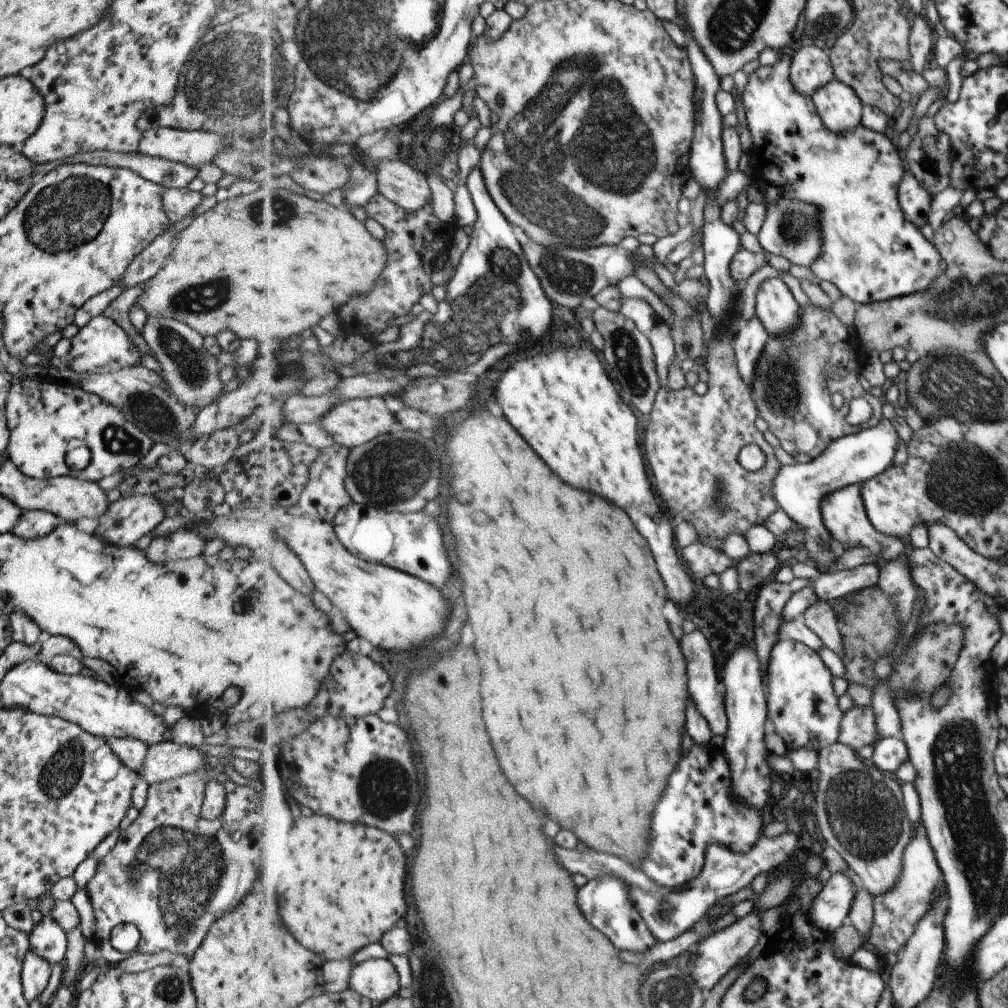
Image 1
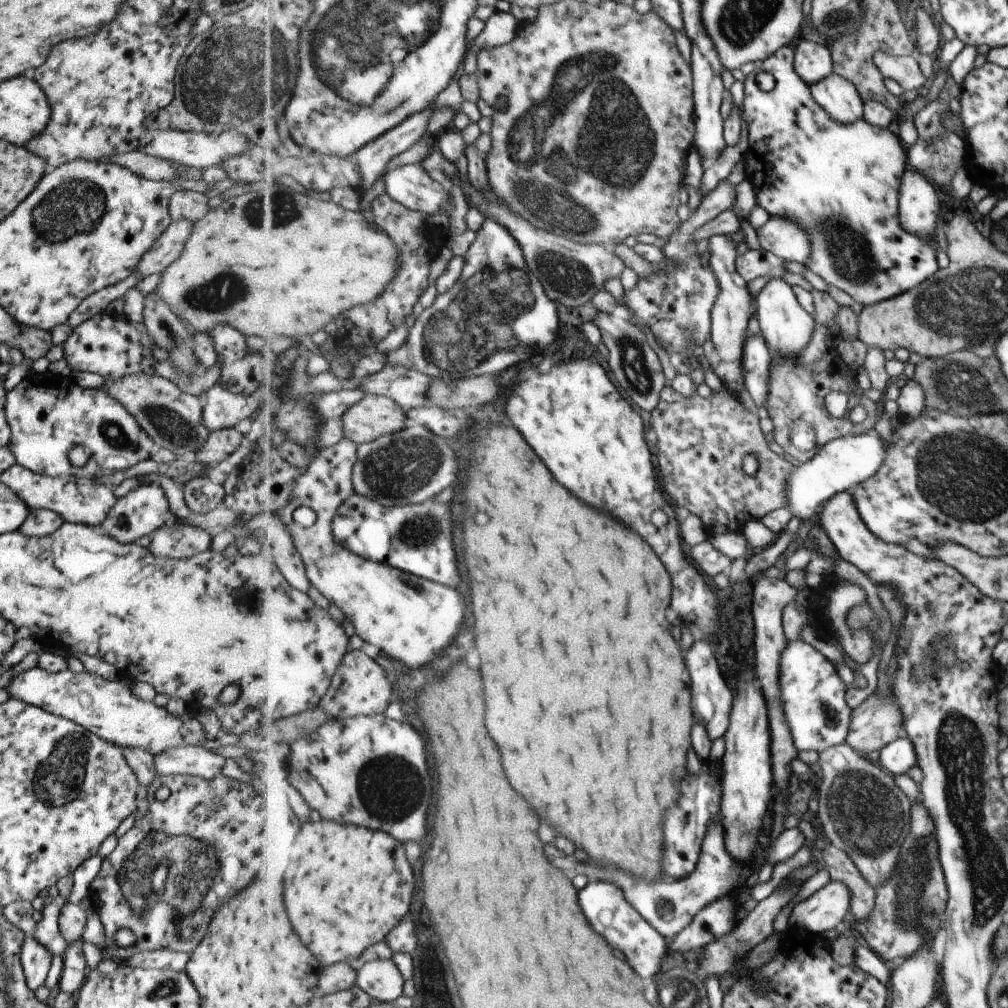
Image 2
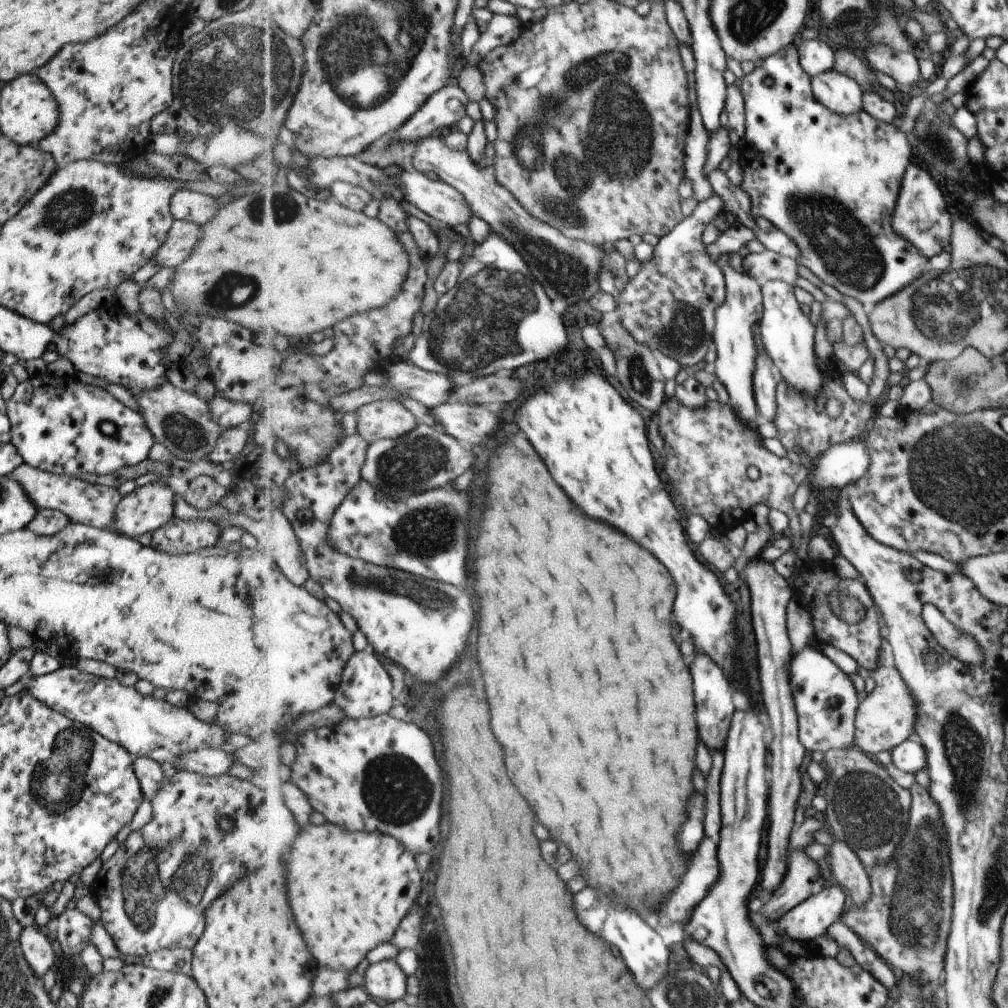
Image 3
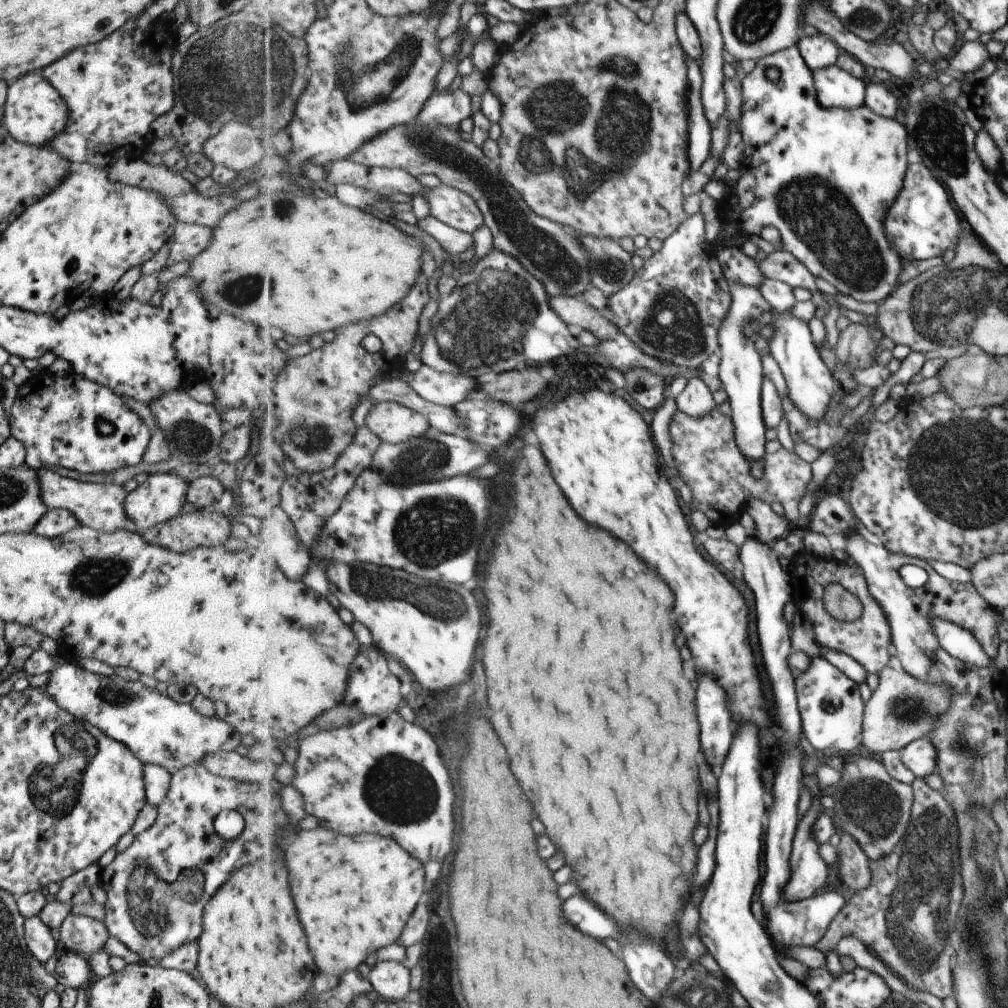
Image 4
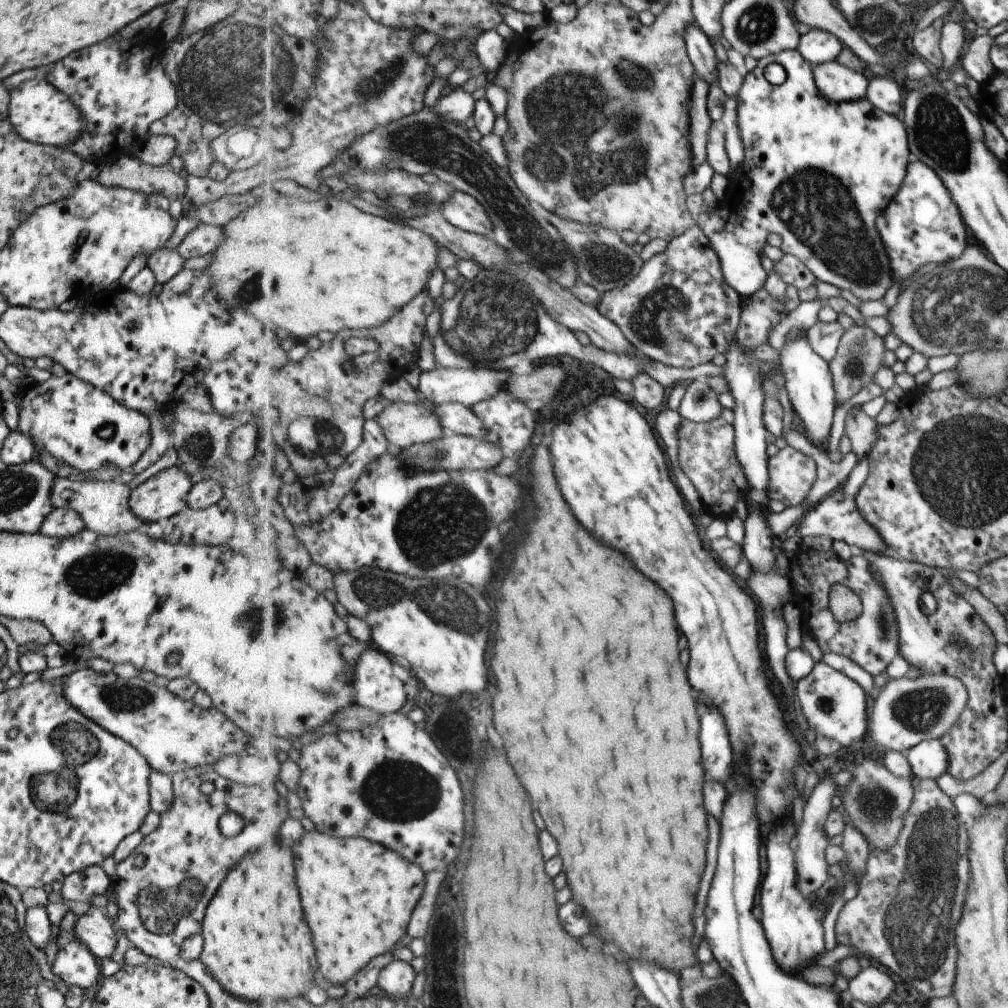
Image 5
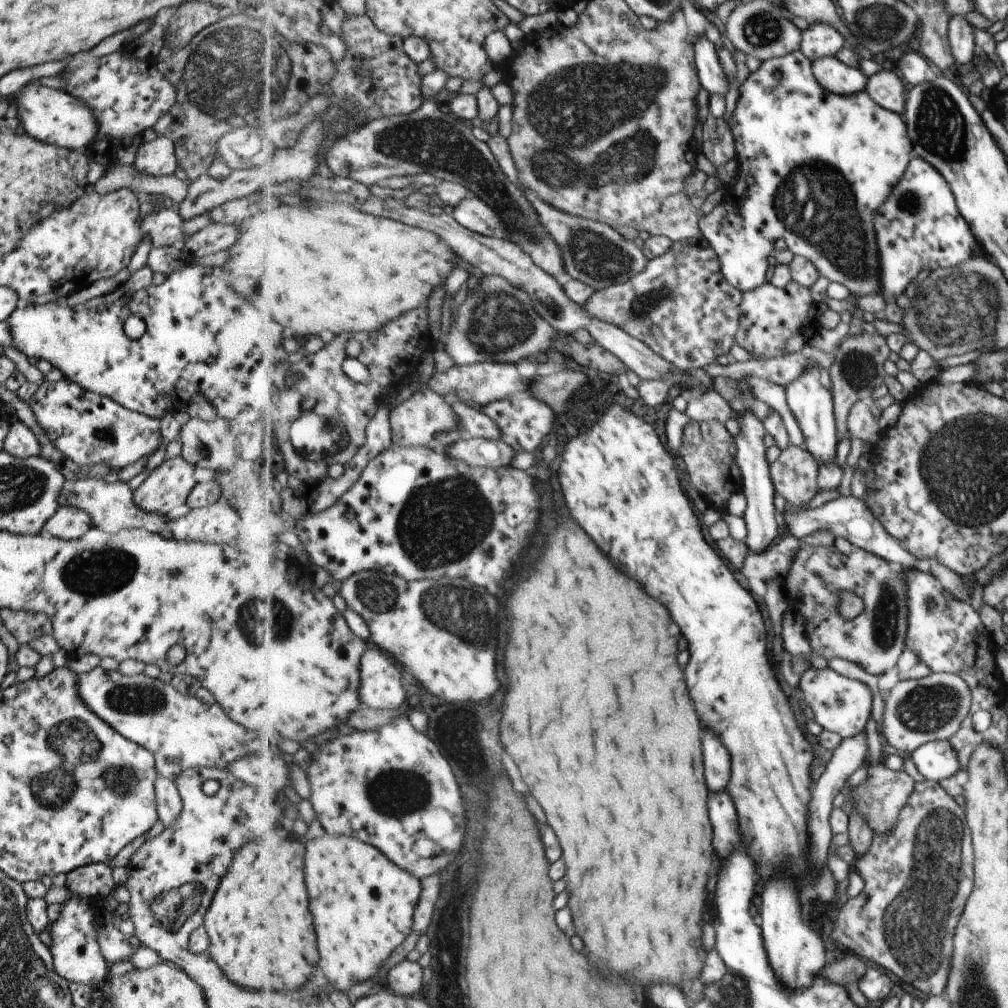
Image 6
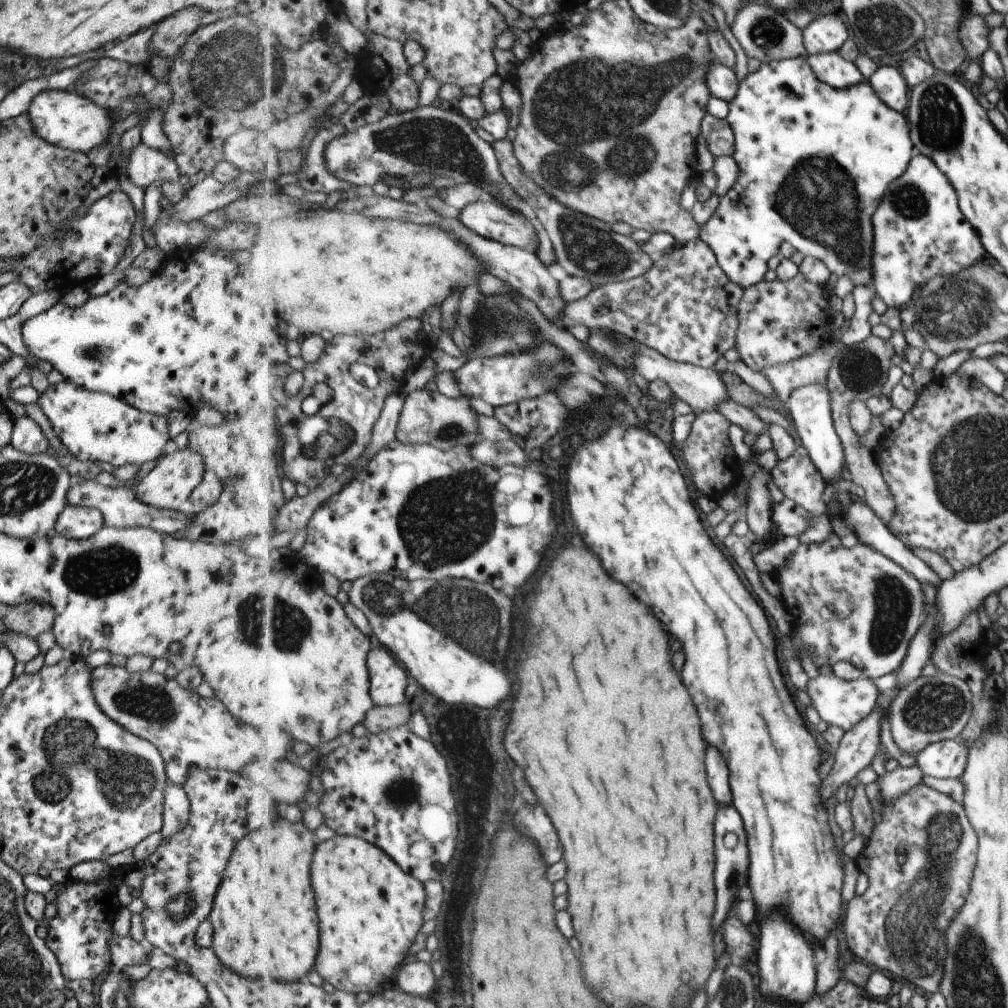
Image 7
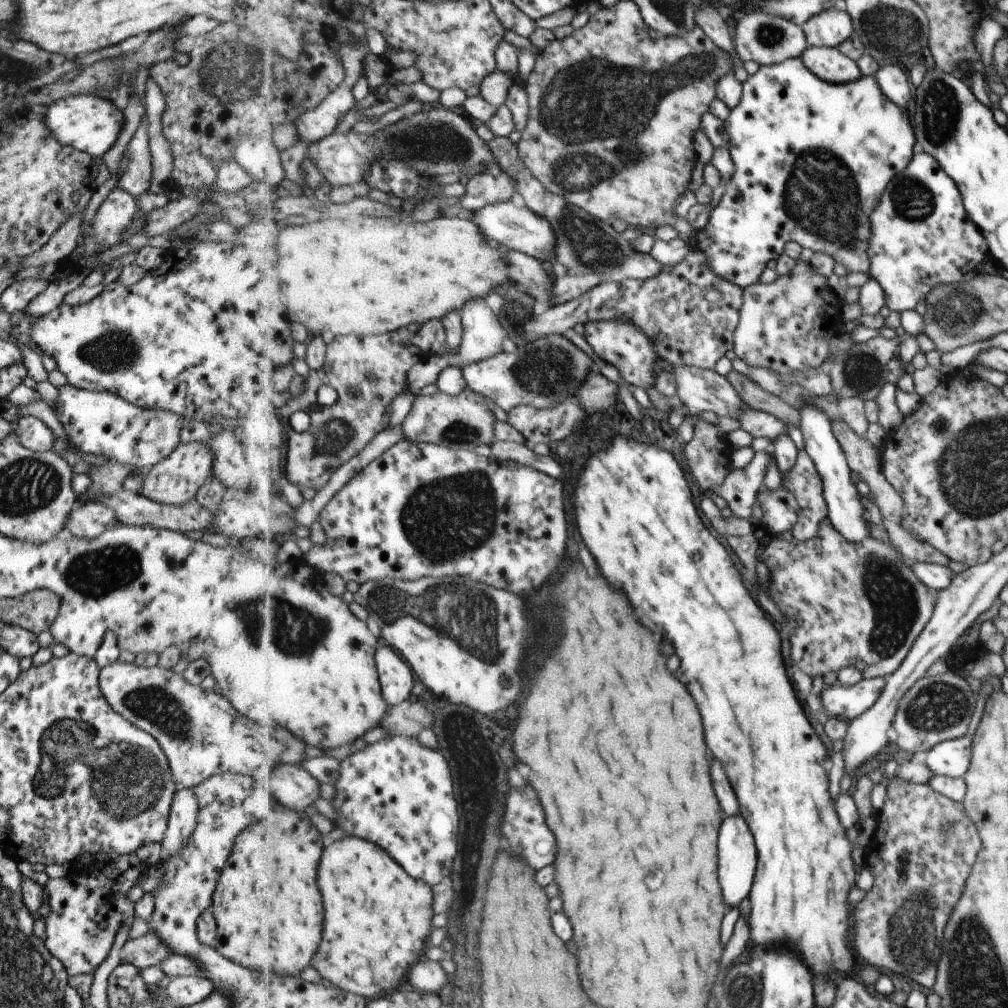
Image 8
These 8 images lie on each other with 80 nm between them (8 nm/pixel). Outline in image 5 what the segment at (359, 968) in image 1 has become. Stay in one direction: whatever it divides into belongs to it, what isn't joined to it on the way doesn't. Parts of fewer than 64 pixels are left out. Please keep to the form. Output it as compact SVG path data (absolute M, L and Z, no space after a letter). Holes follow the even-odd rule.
M397 959L379 972L377 985L391 997L406 997L413 990L415 978L415 968L408 962Z

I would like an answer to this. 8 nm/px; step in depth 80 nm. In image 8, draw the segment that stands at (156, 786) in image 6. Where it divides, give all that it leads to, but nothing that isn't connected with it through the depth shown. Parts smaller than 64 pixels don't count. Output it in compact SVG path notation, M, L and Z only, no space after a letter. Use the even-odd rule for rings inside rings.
M191 789L175 790L169 804L165 835L160 841L161 860L173 856L185 846L187 838L195 828L195 814L197 814L197 800Z

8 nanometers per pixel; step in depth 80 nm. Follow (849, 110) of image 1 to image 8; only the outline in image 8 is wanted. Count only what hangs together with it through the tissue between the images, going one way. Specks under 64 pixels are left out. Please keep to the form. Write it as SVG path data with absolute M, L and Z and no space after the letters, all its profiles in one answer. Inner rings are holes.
M808 46L800 57L806 66L819 78L831 84L849 84L863 78L854 59L847 58L837 47L813 48Z

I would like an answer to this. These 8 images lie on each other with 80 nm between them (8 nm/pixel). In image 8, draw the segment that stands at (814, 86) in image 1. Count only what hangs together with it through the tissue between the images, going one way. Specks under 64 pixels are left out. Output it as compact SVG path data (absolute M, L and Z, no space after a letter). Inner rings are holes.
M829 10L813 16L802 26L807 42L813 48L837 48L854 34L854 19L846 10Z

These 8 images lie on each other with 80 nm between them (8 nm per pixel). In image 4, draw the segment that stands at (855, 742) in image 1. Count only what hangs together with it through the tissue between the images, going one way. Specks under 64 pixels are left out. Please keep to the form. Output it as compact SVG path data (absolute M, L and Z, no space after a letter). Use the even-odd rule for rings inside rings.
M889 664L880 672L879 680L878 687L866 703L863 723L862 744L875 756L885 751L901 751L912 742L927 737L938 715L950 707L950 695L952 694L945 683L931 684L919 680L905 671L895 670Z

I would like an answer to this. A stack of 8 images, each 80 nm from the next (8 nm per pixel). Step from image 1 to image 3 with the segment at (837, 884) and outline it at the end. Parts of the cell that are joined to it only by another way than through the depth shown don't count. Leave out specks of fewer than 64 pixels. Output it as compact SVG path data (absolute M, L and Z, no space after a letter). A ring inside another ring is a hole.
M829 886L779 918L779 936L791 941L812 942L823 936L845 913L847 896L839 886Z

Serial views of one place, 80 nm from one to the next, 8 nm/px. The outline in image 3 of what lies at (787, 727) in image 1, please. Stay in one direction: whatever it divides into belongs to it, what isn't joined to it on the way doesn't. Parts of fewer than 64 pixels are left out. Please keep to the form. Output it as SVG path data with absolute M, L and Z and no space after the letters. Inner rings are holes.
M813 646L795 653L792 659L792 689L796 700L796 709L800 724L800 739L807 750L812 752L827 752L829 749L850 749L856 744L856 726L858 710L861 706L859 699L862 694L857 692L853 680L840 667L831 662L823 652Z

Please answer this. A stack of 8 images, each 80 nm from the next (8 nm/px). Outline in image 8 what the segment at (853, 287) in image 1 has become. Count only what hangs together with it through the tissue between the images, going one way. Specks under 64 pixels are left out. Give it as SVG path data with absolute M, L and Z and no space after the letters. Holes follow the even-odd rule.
M793 58L779 65L760 66L760 69L752 76L748 76L742 85L741 102L739 102L739 106L733 108L731 115L725 121L725 128L729 130L727 134L731 134L729 151L735 162L735 174L729 180L727 192L721 203L713 209L709 224L693 236L690 248L703 250L711 262L711 268L715 268L715 274L719 274L721 278L725 278L743 290L759 283L761 272L767 268L767 262L773 259L778 260L785 252L785 246L789 242L797 243L801 248L809 249L813 253L831 254L835 258L835 262L843 266L847 272L861 272L869 276L871 274L869 254L872 236L871 214L875 208L879 207L881 196L887 190L889 182L895 176L903 173L914 158L915 150L913 148L915 148L917 138L915 138L914 124L911 123L907 110L897 106L883 94L882 87L879 86L875 76L863 76L849 84L831 84L815 75L801 58Z

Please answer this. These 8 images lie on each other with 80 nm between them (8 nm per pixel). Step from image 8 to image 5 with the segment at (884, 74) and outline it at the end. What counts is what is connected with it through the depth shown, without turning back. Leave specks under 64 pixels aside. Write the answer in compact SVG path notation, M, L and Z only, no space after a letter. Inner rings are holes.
M891 74L884 77L870 76L870 85L866 96L876 107L889 114L899 114L904 110L901 86L893 80Z

